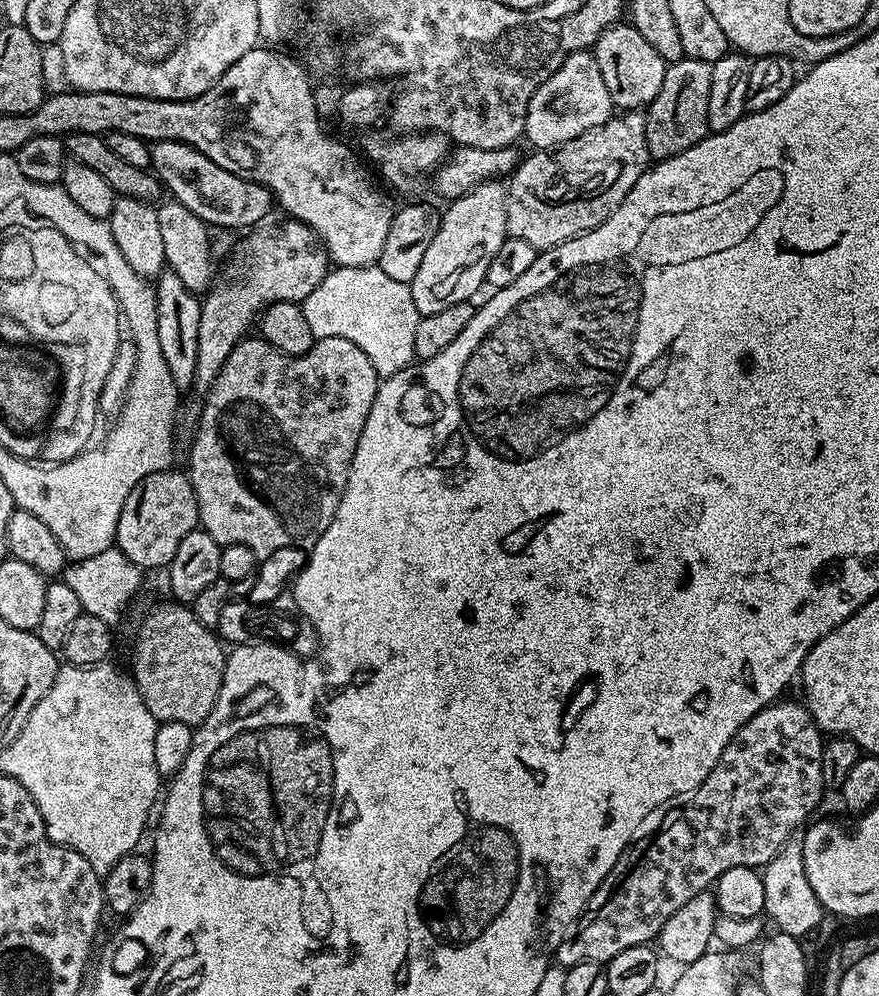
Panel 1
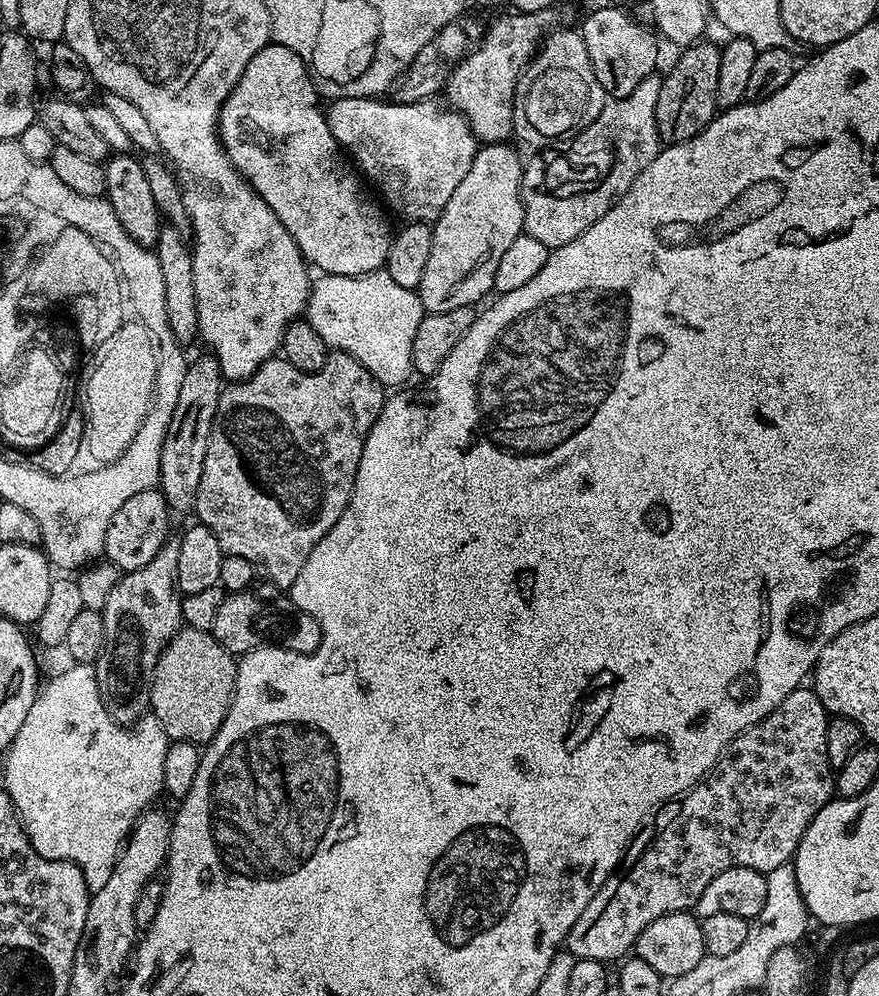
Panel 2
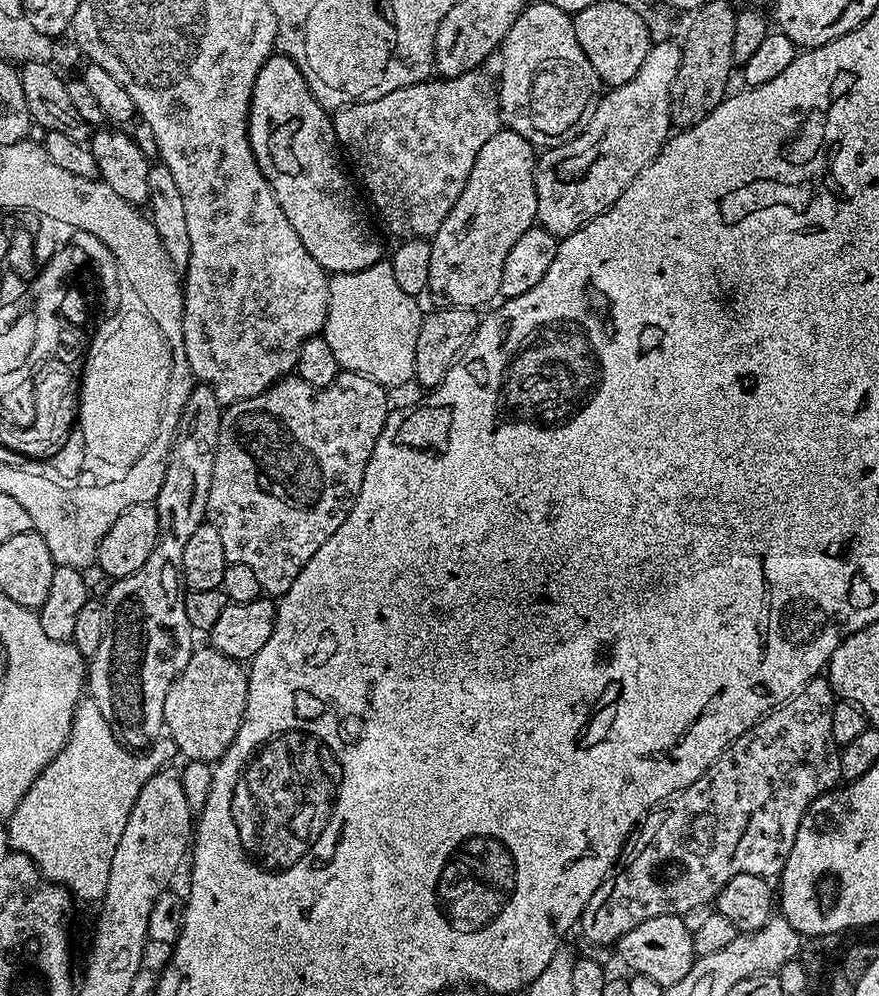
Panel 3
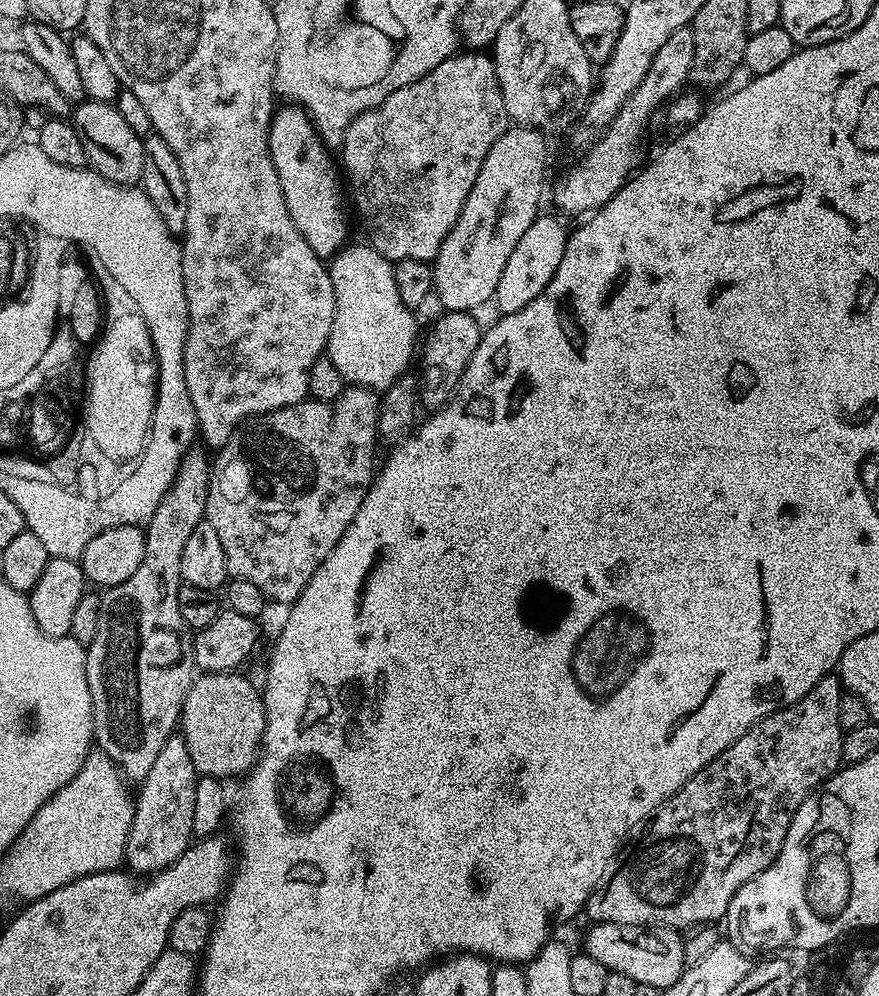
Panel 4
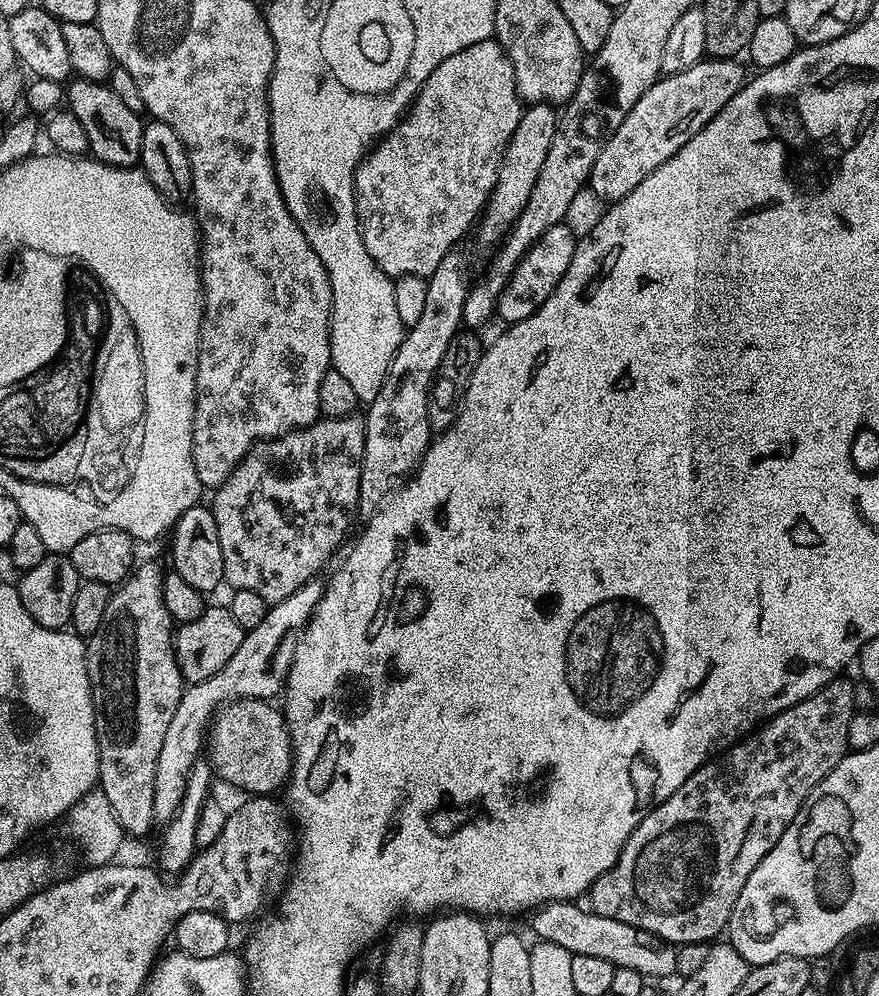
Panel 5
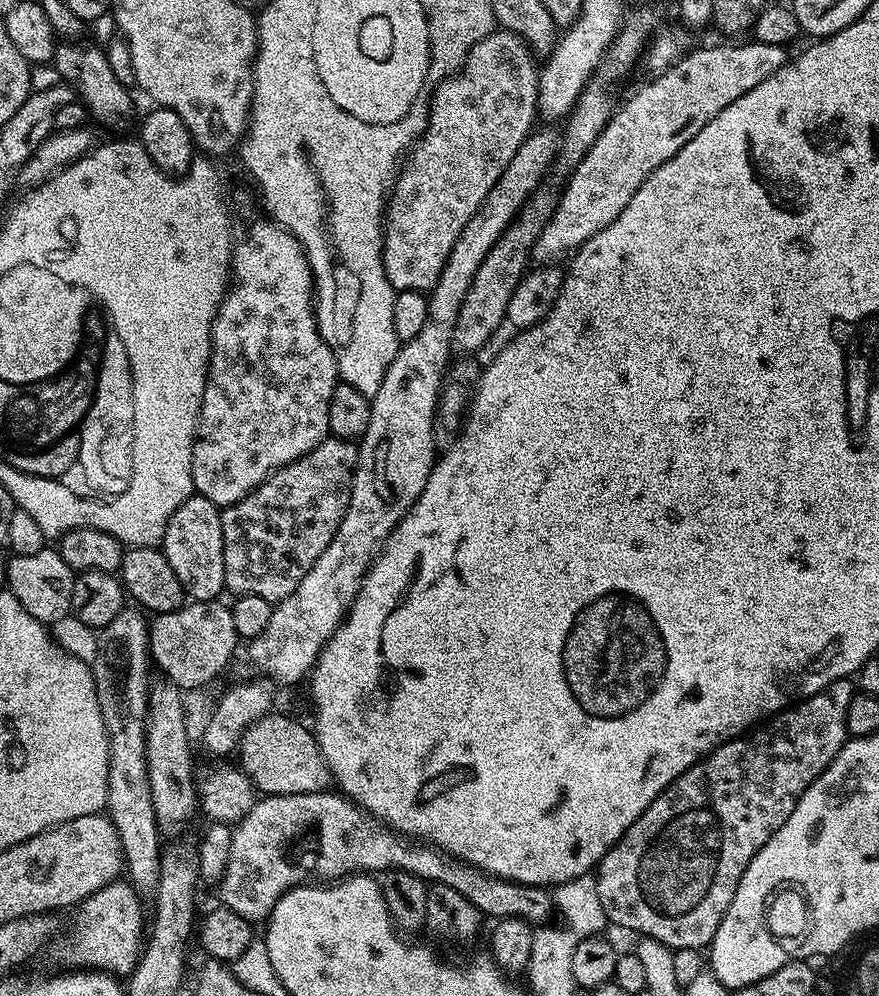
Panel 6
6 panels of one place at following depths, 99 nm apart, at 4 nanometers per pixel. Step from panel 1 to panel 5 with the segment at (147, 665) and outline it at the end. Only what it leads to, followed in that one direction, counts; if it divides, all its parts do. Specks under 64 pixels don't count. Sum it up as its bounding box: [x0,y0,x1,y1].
[206,700,292,796]

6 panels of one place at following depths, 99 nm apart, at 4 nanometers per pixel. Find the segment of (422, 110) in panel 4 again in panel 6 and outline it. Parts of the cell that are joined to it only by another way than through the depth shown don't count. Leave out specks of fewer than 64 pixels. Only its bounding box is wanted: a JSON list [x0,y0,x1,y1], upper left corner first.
[382,30,538,292]

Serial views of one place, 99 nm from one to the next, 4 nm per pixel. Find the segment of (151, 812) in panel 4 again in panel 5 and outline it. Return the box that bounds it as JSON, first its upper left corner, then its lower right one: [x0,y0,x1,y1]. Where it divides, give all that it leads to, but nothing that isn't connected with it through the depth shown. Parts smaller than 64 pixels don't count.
[154,578,325,822]

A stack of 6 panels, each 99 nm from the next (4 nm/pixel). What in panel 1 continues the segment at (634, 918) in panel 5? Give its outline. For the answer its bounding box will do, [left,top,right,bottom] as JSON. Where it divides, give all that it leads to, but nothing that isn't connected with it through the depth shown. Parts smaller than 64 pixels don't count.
[554,703,826,970]

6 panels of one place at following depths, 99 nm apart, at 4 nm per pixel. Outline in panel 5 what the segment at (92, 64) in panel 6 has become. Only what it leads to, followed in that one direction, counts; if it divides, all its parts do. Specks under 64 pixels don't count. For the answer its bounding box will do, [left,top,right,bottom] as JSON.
[66,79,145,168]

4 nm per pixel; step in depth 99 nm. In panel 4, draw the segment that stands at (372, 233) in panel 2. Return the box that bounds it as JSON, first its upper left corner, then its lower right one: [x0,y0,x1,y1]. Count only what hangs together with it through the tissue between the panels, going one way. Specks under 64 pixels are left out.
[268,106,350,258]

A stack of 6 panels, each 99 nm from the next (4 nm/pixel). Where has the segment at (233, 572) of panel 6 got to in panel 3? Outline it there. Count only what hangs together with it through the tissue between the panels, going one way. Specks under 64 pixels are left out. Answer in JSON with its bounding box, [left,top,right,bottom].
[206,370,389,598]

